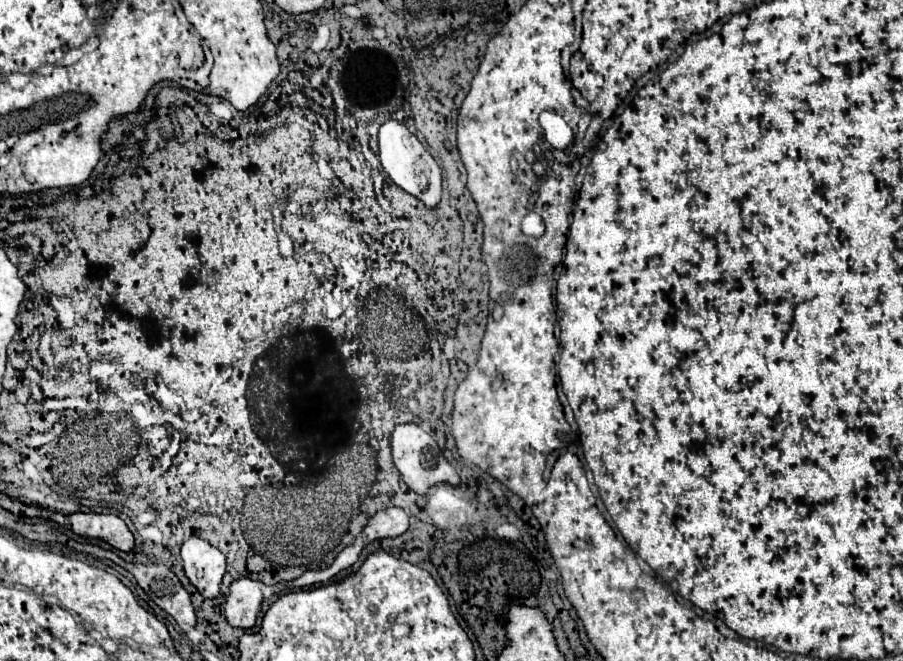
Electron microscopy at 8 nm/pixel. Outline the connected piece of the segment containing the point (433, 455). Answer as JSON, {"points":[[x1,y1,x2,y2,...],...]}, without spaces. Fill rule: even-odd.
{"points":[[399,424,393,428,393,432,391,432,391,454,393,454,393,464,401,472,405,484,417,494,425,494,431,486,443,484,443,482,447,482,451,486,459,484,459,474,445,460,437,442,425,430,421,430,421,426,417,426,417,424]]}

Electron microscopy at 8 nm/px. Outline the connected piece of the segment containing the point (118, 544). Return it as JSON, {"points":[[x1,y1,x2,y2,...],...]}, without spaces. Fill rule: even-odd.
{"points":[[75,512,71,514,71,530,77,532,79,536,105,540,113,548,123,550,123,552,129,552,133,548,131,532,127,524,119,516,113,516,113,514]]}

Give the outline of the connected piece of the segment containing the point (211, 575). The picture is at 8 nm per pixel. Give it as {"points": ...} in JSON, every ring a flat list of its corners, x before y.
{"points":[[191,536,181,546,183,568,191,584,205,598,215,598,219,594,221,578,225,574,225,556,219,548,209,542]]}

